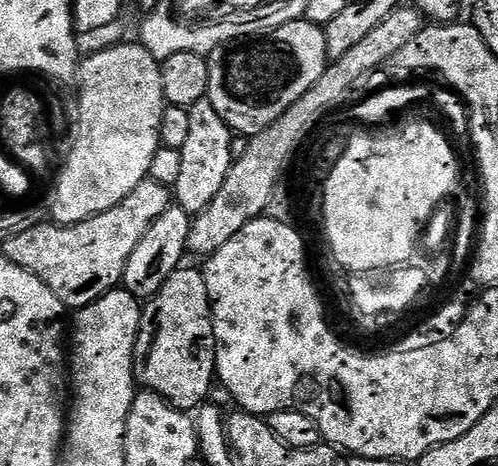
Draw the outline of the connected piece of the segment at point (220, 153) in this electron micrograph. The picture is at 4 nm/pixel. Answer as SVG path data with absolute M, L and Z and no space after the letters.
M206 99L198 101L189 109L189 135L185 138L185 147L181 155L181 176L173 186L173 197L178 208L187 213L198 215L217 199L221 187L225 187L225 179L229 175L234 162L230 151L233 130L213 111L213 103Z

